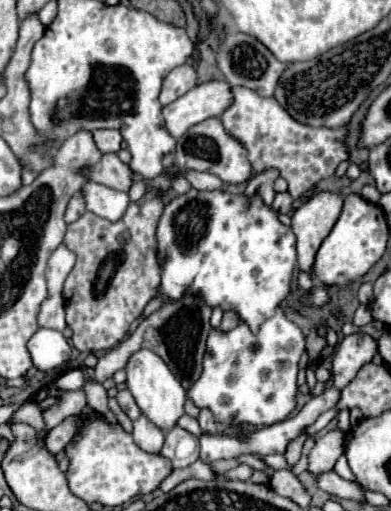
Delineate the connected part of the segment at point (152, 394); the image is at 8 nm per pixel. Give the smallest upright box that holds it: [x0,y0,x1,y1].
[126,349,186,429]

